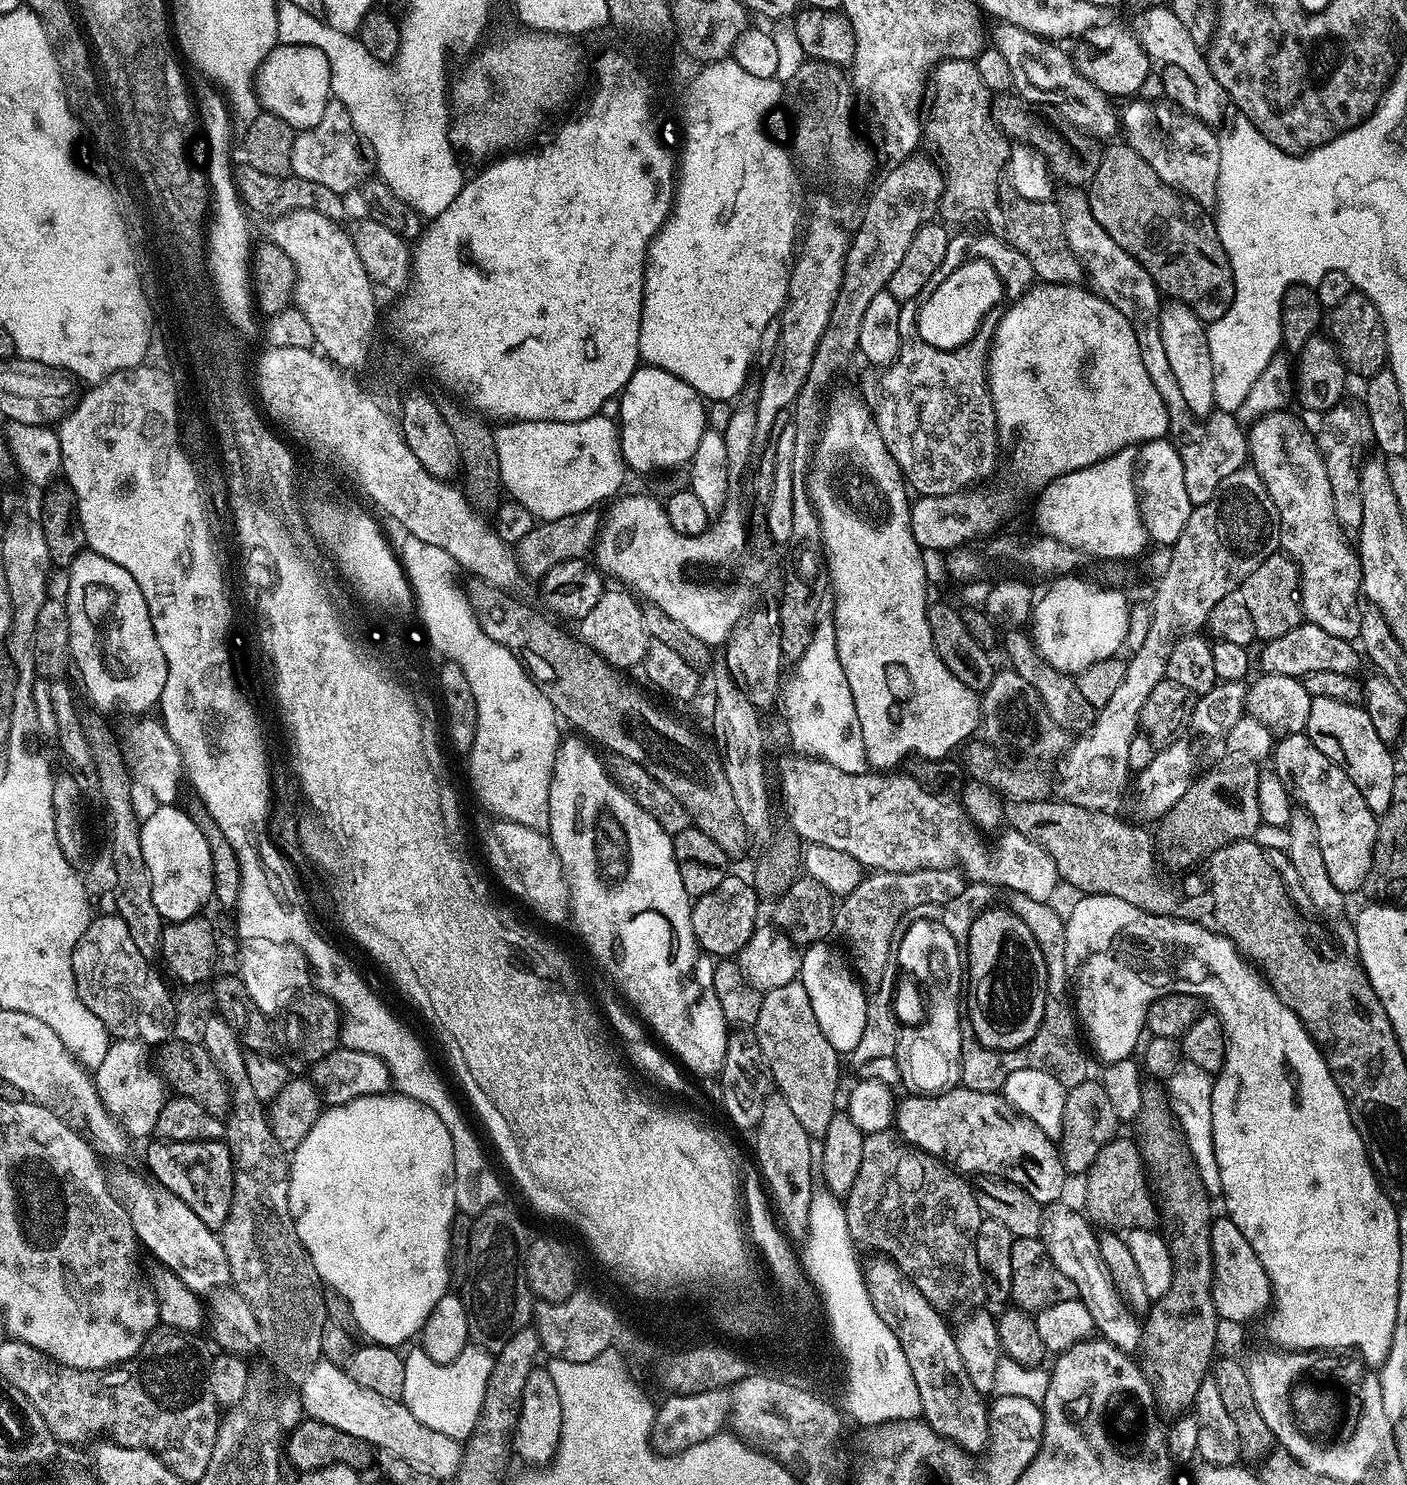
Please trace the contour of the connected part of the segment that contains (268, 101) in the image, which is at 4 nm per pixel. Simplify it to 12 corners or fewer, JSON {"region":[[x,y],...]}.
{"region":[[277,43],[254,75],[263,111],[297,130],[325,119],[330,62]]}

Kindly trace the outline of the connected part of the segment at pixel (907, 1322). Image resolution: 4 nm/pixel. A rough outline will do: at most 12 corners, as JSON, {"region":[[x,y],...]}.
{"region":[[891,1259],[863,1269],[910,1362],[923,1419],[965,1452],[989,1405],[953,1329]]}

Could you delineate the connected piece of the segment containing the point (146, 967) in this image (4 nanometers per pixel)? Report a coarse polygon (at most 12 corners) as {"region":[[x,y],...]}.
{"region":[[121,916],[72,955],[78,998],[117,1040],[159,1046],[177,1001]]}

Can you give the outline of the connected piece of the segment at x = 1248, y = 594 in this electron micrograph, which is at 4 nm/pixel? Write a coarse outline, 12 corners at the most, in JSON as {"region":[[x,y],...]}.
{"region":[[1273,554],[1240,584],[1256,640],[1302,623],[1300,570]]}

